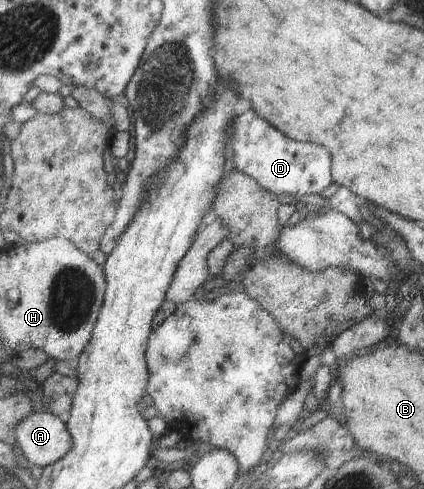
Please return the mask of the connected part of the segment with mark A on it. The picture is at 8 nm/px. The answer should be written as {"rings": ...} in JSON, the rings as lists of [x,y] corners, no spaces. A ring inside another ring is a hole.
{"rings":[[[49,411],[33,412],[16,427],[17,449],[29,456],[30,466],[45,467],[63,459],[72,450],[68,424]]]}

